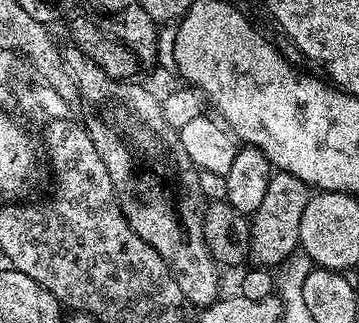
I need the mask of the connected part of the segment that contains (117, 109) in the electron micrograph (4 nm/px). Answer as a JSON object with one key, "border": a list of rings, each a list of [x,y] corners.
{"border":[[[77,54],[74,55],[74,60],[71,60],[71,71],[77,82],[77,91],[83,97],[85,96],[85,117],[83,123],[85,129],[91,134],[91,142],[95,142],[95,150],[99,154],[99,158],[103,158],[103,166],[107,166],[107,174],[111,176],[111,182],[117,193],[117,205],[121,208],[121,213],[125,215],[131,227],[135,230],[135,234],[139,234],[139,238],[143,238],[143,242],[147,242],[155,250],[155,254],[159,254],[159,258],[163,260],[169,268],[170,274],[173,276],[173,281],[179,286],[179,290],[183,290],[186,301],[190,305],[197,304],[196,306],[208,306],[214,304],[219,299],[217,292],[221,288],[221,280],[217,277],[219,265],[213,260],[211,254],[208,252],[207,242],[204,241],[204,214],[207,201],[202,196],[199,190],[199,178],[201,172],[191,162],[191,158],[187,158],[187,150],[183,150],[183,142],[179,142],[179,131],[167,124],[165,117],[165,110],[162,101],[157,98],[156,94],[149,88],[144,88],[143,85],[137,84],[138,82],[130,82],[128,80],[116,80],[108,76],[103,70],[99,70],[99,66],[90,64],[86,61],[85,57]]]}

